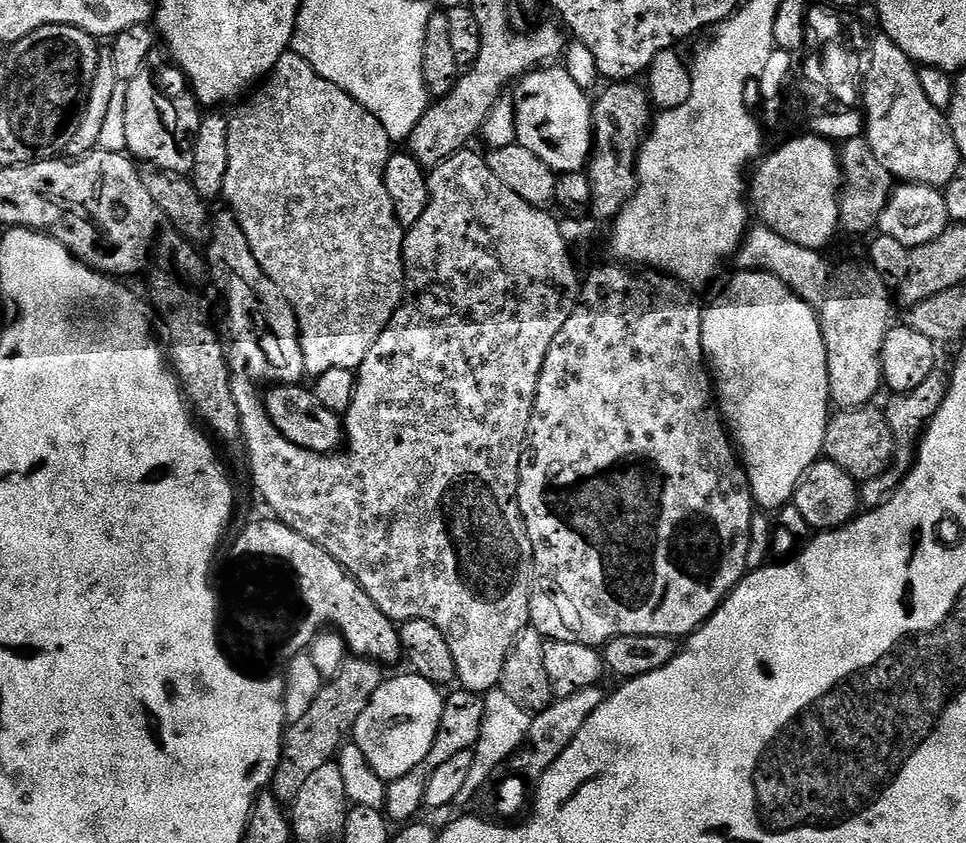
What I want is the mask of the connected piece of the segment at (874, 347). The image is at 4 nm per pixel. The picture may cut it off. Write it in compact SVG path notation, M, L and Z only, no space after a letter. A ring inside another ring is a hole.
M852 260L835 267L827 296L818 315L827 348L828 390L839 409L867 407L883 385L882 343L891 327L890 286L867 260Z

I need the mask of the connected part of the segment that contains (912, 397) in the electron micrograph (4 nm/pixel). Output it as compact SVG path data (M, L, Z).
M940 370L932 372L930 378L926 378L926 382L922 382L922 386L917 386L915 390L909 392L893 395L892 401L886 404L888 425L894 434L896 452L892 456L888 469L860 484L860 502L865 509L871 510L883 506L889 495L895 492L896 487L904 481L905 476L912 469L912 465L916 463L916 453L924 429L934 418L934 414L938 414L942 402L946 402L949 377L945 373L943 376L942 372Z

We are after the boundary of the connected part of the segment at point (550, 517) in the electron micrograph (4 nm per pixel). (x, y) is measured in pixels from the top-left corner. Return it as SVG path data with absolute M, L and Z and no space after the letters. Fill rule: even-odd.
M619 263L604 264L601 268L593 270L589 276L583 277L580 286L580 302L577 304L574 314L558 330L558 338L550 342L550 350L546 354L546 362L542 366L542 374L538 378L538 390L534 398L534 414L530 418L530 430L528 431L528 444L524 448L524 457L520 467L520 481L518 482L518 502L522 510L524 525L528 531L528 537L532 543L532 549L536 555L536 585L532 588L532 601L530 602L531 627L539 630L545 640L557 640L558 642L578 642L579 644L591 644L603 646L608 641L618 638L622 634L662 634L687 638L696 629L700 628L720 608L723 600L740 585L741 580L748 575L750 569L747 558L751 546L751 522L754 515L754 501L748 474L744 471L743 463L734 447L730 433L721 417L718 401L714 391L714 381L710 375L710 369L706 363L704 347L702 346L702 318L704 313L701 305L696 305L696 300L691 296L689 289L679 280L659 270L637 270L632 266L621 266Z

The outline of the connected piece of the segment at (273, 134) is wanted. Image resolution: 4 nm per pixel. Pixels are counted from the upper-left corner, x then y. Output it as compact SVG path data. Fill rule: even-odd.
M291 50L285 52L282 58L278 58L278 62L263 83L244 102L245 104L236 113L228 116L226 147L230 154L230 166L226 166L223 199L228 200L227 207L236 215L236 221L242 226L242 234L246 234L246 242L250 242L250 250L254 250L254 258L258 258L258 266L262 266L262 270L271 278L274 286L282 290L282 294L296 312L296 321L300 324L305 373L315 378L326 370L359 369L366 354L370 354L370 346L378 342L382 330L386 330L390 318L398 310L400 301L404 298L406 232L400 227L398 218L394 214L394 206L390 202L390 194L386 194L384 181L386 162L394 151L393 141L388 139L382 122L378 122L378 118L370 110L366 110L357 100L350 98L346 90L334 86L334 82L326 82L326 78L322 78L322 75L316 73L299 54Z

